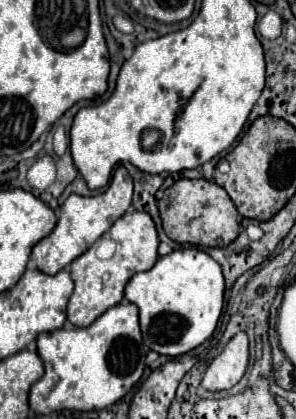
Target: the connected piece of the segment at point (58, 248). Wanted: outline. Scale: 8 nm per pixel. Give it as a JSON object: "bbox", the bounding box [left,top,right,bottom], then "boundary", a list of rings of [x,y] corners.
{"bbox":[32,166,133,274],"boundary":[[[118,166],[106,192],[98,196],[70,194],[60,208],[60,218],[56,228],[44,240],[40,240],[32,250],[32,260],[36,262],[38,270],[42,270],[44,274],[56,274],[66,266],[70,266],[72,260],[82,256],[106,230],[110,230],[110,226],[122,214],[126,214],[126,210],[132,205],[133,188],[133,179],[128,176],[126,168]]]}

